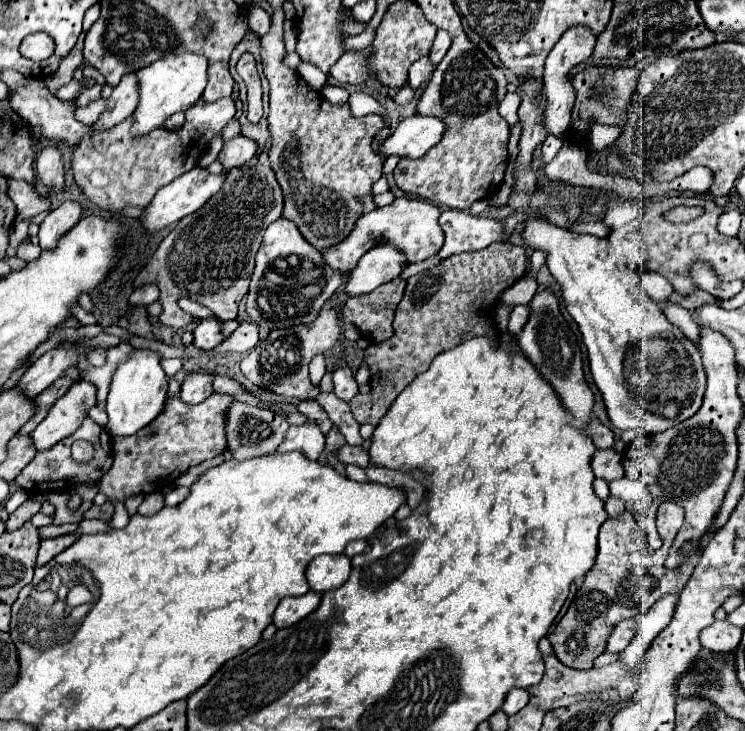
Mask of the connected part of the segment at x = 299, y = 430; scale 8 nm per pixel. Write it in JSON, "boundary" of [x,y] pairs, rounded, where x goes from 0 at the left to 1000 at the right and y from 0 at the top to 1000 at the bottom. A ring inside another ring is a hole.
{"boundary":[[[415,575],[409,583],[391,583],[388,591],[383,594],[383,602],[374,607],[372,618],[380,621],[401,616],[415,629],[426,629],[434,613],[436,613],[436,596],[431,594],[428,583],[420,575]]]}

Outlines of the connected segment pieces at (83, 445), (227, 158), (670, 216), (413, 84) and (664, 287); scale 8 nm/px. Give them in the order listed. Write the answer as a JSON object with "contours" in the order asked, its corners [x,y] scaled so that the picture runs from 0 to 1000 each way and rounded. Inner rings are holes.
{"contours":[[[[103,602],[103,605],[95,610],[95,616],[98,616],[98,627],[101,627],[103,632],[117,632],[117,629],[122,629],[122,624],[125,624],[125,610],[122,610],[119,605],[114,605],[114,602]]],[[[315,186],[310,192],[302,192],[299,205],[294,208],[291,219],[299,224],[302,233],[313,230],[313,227],[323,227],[329,224],[334,216],[342,213],[342,197],[334,189],[326,186]]],[[[909,282],[909,285],[898,287],[898,290],[893,293],[893,298],[895,298],[898,304],[925,304],[925,301],[938,298],[941,293],[944,293],[944,290],[941,290],[938,282],[930,282],[930,285],[925,285],[925,282]]],[[[566,78],[552,89],[549,94],[548,115],[552,120],[560,122],[566,114],[570,114],[579,107],[583,98],[583,92],[579,88],[576,78]]],[[[866,369],[860,375],[860,389],[866,394],[866,399],[879,410],[879,413],[890,413],[898,408],[898,402],[903,399],[903,391],[895,380],[890,380],[887,375],[882,372],[874,372],[874,369]]]]}

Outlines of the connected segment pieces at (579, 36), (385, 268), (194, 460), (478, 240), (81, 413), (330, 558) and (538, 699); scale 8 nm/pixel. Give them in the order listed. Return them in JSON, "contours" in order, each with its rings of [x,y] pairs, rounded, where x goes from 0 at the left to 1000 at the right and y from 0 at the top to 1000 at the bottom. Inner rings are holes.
{"contours":[[[[772,36],[766,41],[761,41],[756,47],[756,52],[745,60],[745,66],[737,71],[734,77],[734,85],[732,85],[732,104],[729,104],[729,112],[732,112],[732,134],[734,134],[734,159],[732,159],[732,175],[745,183],[745,186],[758,186],[764,170],[766,170],[766,148],[769,148],[769,140],[772,140],[772,123],[769,123],[769,115],[766,115],[766,96],[785,85],[793,71],[796,71],[796,63],[801,57],[801,49],[785,38],[785,36]]],[[[511,334],[511,339],[495,342],[479,361],[474,372],[468,372],[460,399],[466,405],[485,405],[506,391],[525,386],[544,367],[544,353],[522,334]]],[[[240,539],[227,544],[205,580],[197,580],[179,596],[152,599],[154,632],[133,657],[133,670],[146,684],[168,684],[176,676],[213,673],[221,668],[221,662],[232,662],[238,651],[251,646],[256,637],[299,621],[305,616],[302,569],[310,553],[313,544],[307,539],[283,539],[275,550],[262,555],[243,550]]],[[[597,287],[589,306],[597,317],[597,334],[587,347],[592,356],[616,345],[648,342],[662,331],[686,328],[686,320],[678,317],[678,306],[672,301],[643,298],[619,287]]],[[[101,523],[90,539],[66,558],[60,575],[42,591],[47,616],[66,616],[82,599],[95,596],[109,583],[109,575],[117,572],[117,561],[128,555],[128,539],[130,531],[122,523]]],[[[431,758],[412,774],[412,796],[420,810],[439,810],[463,799],[471,782],[471,763],[463,758]]],[[[734,873],[723,876],[723,892],[726,892],[726,900],[732,906],[732,925],[721,938],[707,944],[710,947],[710,963],[721,966],[723,971],[740,974],[740,971],[748,971],[753,966],[764,966],[764,963],[783,960],[783,958],[796,958],[796,955],[807,958],[807,960],[815,960],[817,966],[826,966],[826,963],[847,955],[850,947],[855,944],[855,922],[860,919],[858,914],[852,914],[850,919],[839,919],[839,914],[834,914],[831,906],[809,911],[809,914],[793,914],[793,917],[758,914],[748,903],[748,897],[742,895],[742,886],[734,878]]]]}

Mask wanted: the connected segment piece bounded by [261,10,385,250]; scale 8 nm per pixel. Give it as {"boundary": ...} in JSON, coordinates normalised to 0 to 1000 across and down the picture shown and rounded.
{"boundary":[[[369,14],[364,41],[350,49],[350,85],[364,118],[361,222],[383,268],[380,298],[396,304],[407,326],[428,342],[468,323],[479,295],[487,293],[482,271],[498,265],[498,254],[511,244],[514,216],[501,208],[498,194],[517,164],[509,156],[477,161],[468,145],[444,145],[396,96],[383,90],[377,82],[383,74],[380,27],[380,14]]]}

